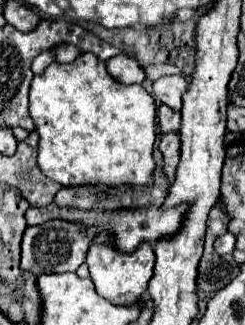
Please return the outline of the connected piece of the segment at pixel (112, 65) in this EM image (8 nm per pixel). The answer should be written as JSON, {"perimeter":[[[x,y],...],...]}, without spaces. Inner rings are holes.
{"perimeter":[[[116,55],[112,59],[106,61],[106,71],[112,79],[124,83],[124,85],[132,85],[132,83],[142,83],[144,81],[144,71],[142,67],[126,55]]]}

